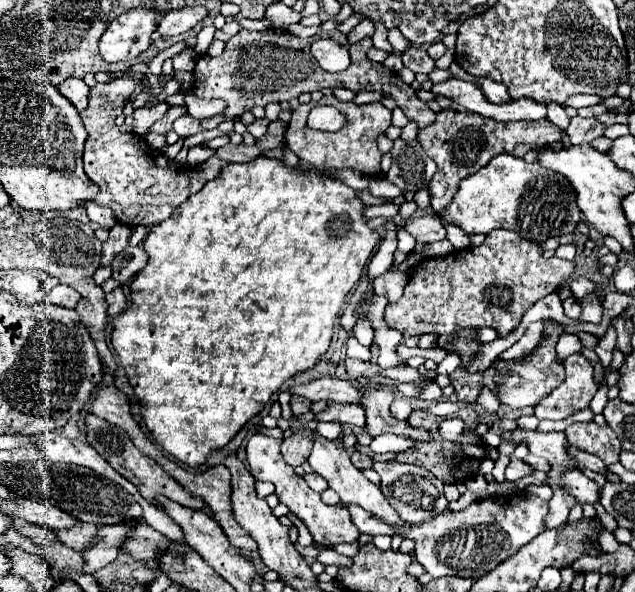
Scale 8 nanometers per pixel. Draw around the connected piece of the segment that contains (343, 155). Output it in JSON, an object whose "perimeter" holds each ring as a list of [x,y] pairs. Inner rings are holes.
{"perimeter":[[[325,95],[319,101],[309,101],[305,105],[299,105],[299,109],[293,111],[289,129],[285,133],[285,143],[287,147],[305,163],[309,163],[315,169],[353,169],[365,175],[377,175],[379,173],[379,163],[383,153],[377,147],[377,137],[391,125],[391,111],[383,107],[381,103],[367,103],[367,105],[355,105],[355,103],[345,103],[339,101],[333,95]],[[315,105],[333,105],[339,111],[345,113],[347,123],[343,129],[335,133],[327,131],[315,131],[307,127],[307,115]]]}

